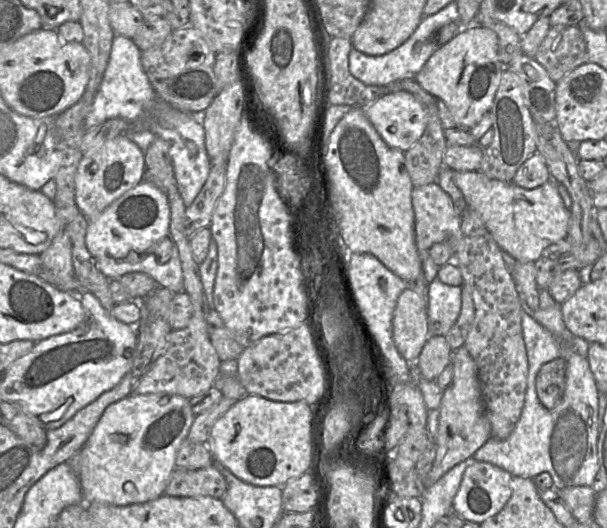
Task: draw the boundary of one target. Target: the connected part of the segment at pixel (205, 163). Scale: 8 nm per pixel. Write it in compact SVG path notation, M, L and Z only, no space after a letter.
M115 35L102 82L85 118L84 126L87 132L114 118L128 122L146 120L148 129L169 144L177 188L185 207L188 208L204 186L211 167L205 146L203 113L187 113L162 102L142 67L141 50L130 38Z

